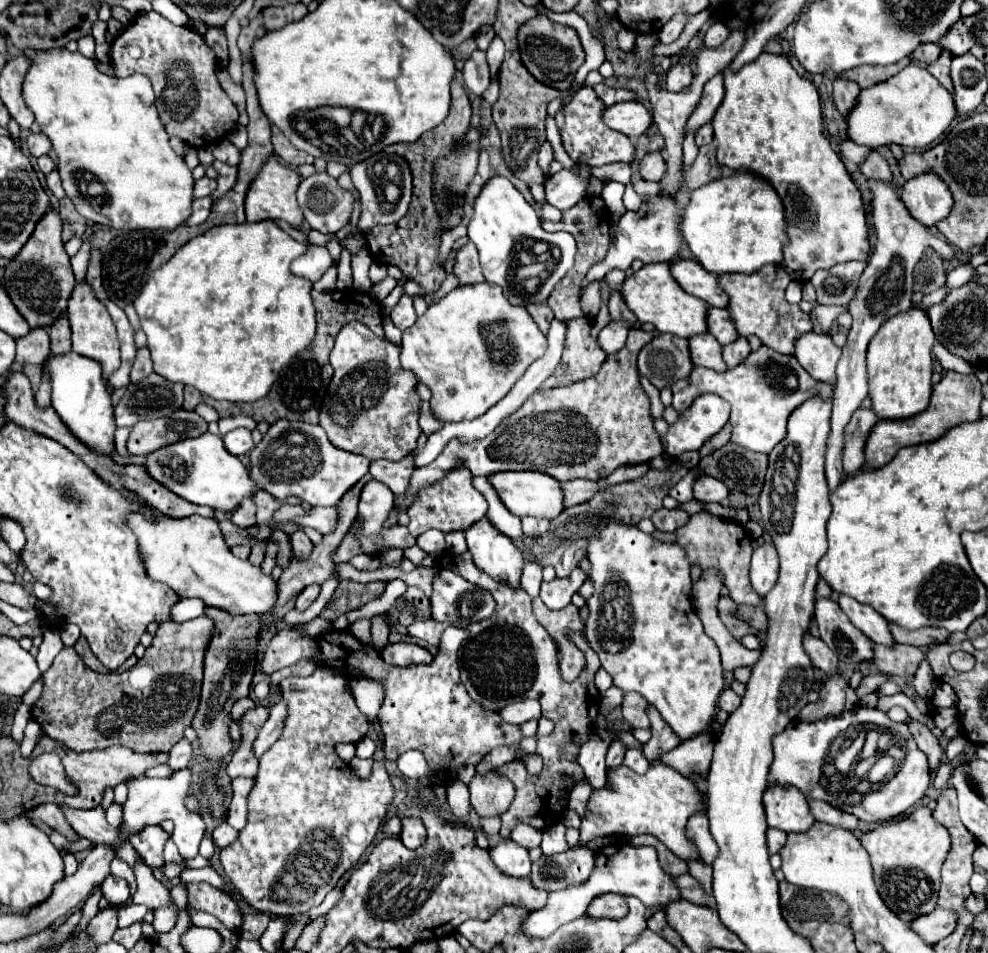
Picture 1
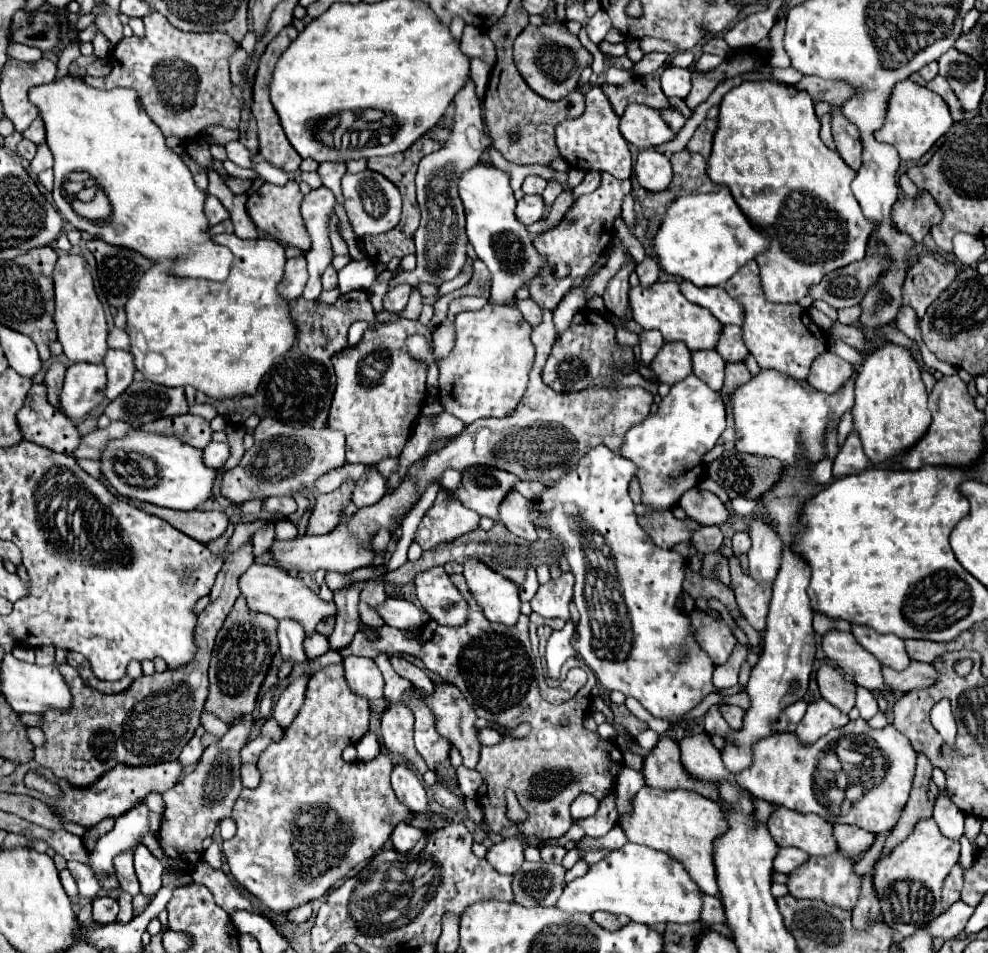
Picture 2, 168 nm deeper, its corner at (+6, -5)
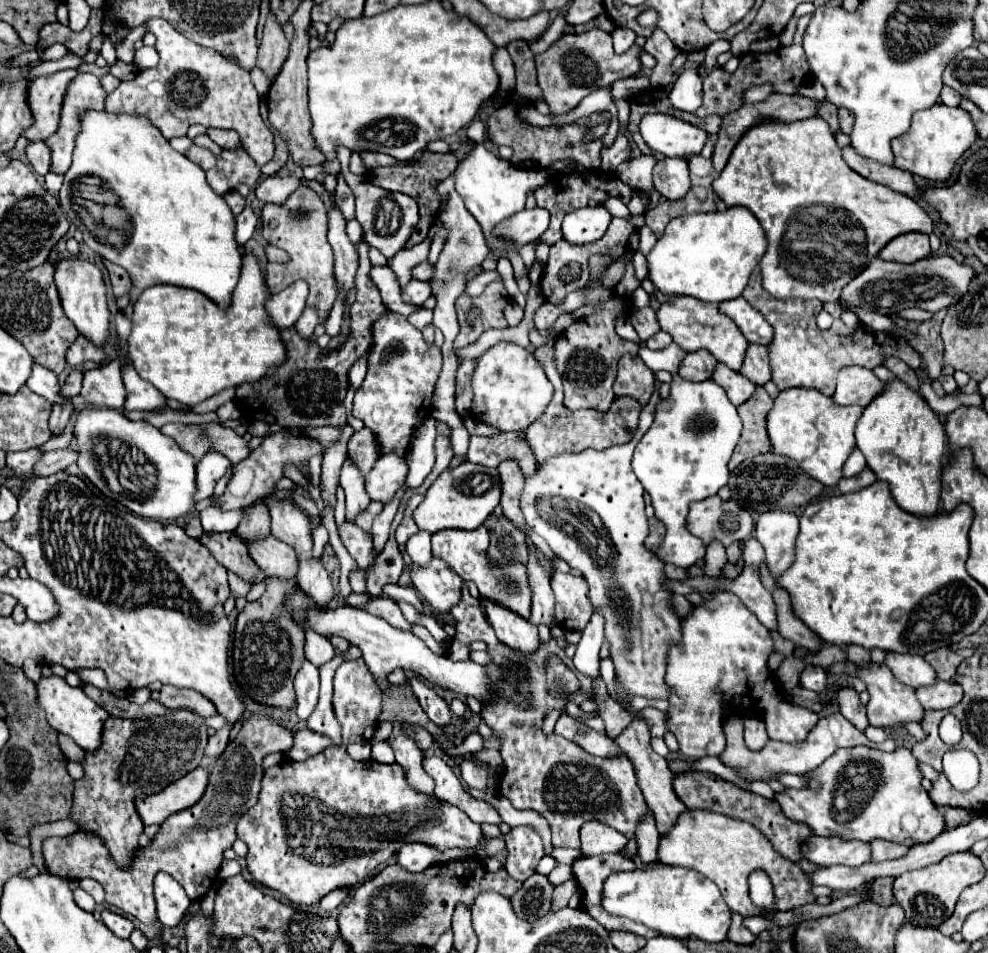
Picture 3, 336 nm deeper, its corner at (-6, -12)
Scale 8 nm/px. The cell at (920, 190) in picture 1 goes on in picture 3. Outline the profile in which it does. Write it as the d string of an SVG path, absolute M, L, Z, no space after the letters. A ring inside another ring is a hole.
M903 233L889 241L885 249L881 249L879 257L885 261L899 261L899 263L911 263L919 261L931 255L929 237L923 233Z

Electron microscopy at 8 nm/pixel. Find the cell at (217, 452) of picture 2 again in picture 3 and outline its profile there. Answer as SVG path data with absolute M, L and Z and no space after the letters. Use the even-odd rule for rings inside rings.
M207 453L197 463L197 501L213 495L217 481L233 467L233 463L221 453Z

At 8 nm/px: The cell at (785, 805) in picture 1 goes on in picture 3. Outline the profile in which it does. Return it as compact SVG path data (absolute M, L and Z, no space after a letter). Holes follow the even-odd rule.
M807 837L801 853L815 865L847 865L859 867L869 861L869 845L863 841L845 841L841 837Z

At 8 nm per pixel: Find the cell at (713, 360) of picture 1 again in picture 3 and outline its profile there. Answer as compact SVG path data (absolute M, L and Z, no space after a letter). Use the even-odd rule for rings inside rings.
M717 363L715 371L713 371L713 381L717 381L727 391L727 397L733 405L745 403L753 395L753 389L755 389L755 385L747 377L743 377L741 373L737 373L721 363Z

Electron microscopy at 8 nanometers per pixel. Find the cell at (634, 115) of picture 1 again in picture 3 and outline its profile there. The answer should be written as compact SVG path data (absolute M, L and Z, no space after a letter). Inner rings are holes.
M649 113L641 119L641 135L645 143L665 157L691 157L701 153L707 133L673 115Z

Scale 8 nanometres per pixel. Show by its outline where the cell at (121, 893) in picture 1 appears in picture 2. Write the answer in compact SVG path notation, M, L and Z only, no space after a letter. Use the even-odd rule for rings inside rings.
M97 896L93 898L93 920L99 924L109 924L117 920L117 912L119 912L119 904L117 900L109 898L109 896Z

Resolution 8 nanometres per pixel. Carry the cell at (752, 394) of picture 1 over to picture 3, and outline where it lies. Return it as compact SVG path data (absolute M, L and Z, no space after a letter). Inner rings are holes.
M783 389L767 413L767 435L771 441L771 451L795 461L809 477L821 481L823 485L835 487L841 479L841 467L855 447L855 423L861 413L863 407L841 407L817 389Z

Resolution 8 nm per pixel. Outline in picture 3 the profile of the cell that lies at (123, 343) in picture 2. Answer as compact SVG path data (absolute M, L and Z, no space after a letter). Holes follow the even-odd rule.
M79 335L79 337L73 341L73 345L69 347L69 351L67 351L67 363L75 367L75 365L79 365L79 363L83 363L83 361L95 361L95 363L99 363L99 365L109 363L109 359L107 359L107 355L105 355L103 349L93 347L91 341L87 341L85 337Z

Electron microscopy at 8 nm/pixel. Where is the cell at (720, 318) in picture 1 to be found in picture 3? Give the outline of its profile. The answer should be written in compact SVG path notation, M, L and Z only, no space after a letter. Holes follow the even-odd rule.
M749 343L749 349L745 353L741 373L753 381L755 385L765 385L771 379L771 369L769 369L769 351L765 345L755 345Z

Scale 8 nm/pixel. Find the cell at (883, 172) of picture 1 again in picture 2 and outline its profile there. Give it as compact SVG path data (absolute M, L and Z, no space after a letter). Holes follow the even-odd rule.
M833 108L833 140L839 156L851 166L853 170L861 168L861 140L859 130L843 118L839 108Z

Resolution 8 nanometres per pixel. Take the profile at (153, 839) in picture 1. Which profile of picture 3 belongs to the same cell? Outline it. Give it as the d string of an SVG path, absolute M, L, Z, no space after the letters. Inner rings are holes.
M159 871L155 875L155 903L157 919L167 927L175 927L187 913L191 899L169 873Z

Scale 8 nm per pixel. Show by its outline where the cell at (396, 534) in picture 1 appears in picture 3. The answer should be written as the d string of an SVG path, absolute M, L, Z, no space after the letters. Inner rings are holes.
M397 453L381 455L371 469L369 477L365 479L365 491L371 497L371 501L387 503L395 497L397 489L403 485L407 477L407 463L401 457L395 457Z

